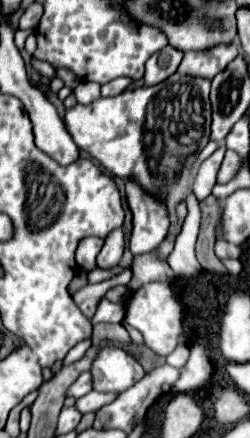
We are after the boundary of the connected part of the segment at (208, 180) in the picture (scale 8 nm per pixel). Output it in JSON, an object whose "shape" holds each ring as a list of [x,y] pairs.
{"shape":[[[222,142],[220,148],[218,148],[212,156],[208,156],[208,158],[202,162],[202,166],[198,168],[198,174],[196,174],[194,184],[192,184],[192,190],[194,190],[196,198],[206,198],[206,196],[210,196],[212,186],[216,184],[216,172],[218,172],[218,166],[220,166],[222,158],[224,158],[224,152],[226,152],[226,144]]]}

